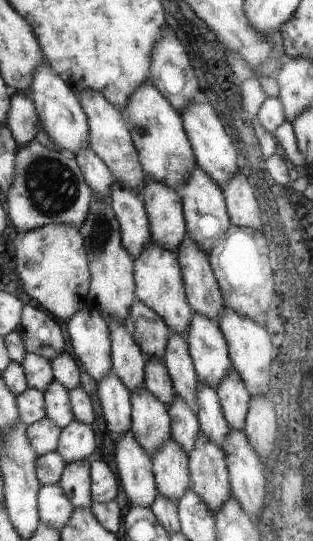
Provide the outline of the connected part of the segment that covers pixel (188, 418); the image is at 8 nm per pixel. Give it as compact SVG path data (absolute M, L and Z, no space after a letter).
M177 394L175 396L168 406L169 416L172 418L172 436L173 440L189 454L194 442L197 441L198 432L201 431L200 420L196 412L190 408L190 404Z

